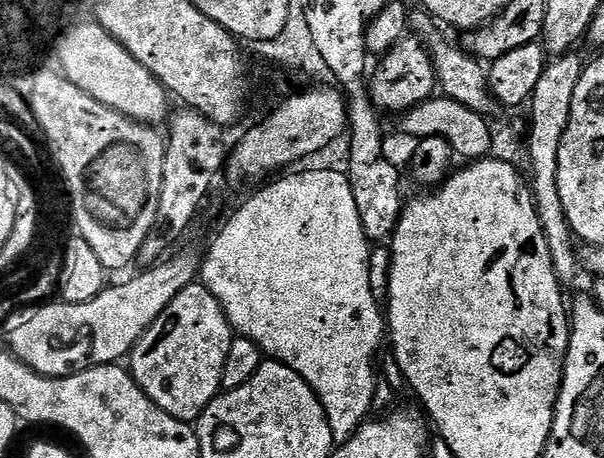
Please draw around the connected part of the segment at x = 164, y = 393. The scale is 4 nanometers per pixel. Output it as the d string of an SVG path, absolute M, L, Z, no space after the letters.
M201 282L189 284L184 290L180 290L176 294L176 298L172 298L172 302L168 302L164 314L160 314L160 318L156 318L156 322L152 322L152 326L136 342L134 351L131 352L128 357L128 371L130 375L134 377L134 380L142 387L144 394L148 394L148 398L152 402L156 402L156 406L160 406L160 410L172 414L172 418L176 418L177 420L185 420L187 422L197 421L202 411L212 403L215 396L219 395L222 386L222 375L224 374L224 362L228 358L228 346L232 346L235 335L234 329L230 327L228 318L224 314L222 304L206 289L205 284Z

